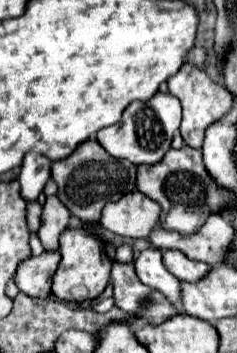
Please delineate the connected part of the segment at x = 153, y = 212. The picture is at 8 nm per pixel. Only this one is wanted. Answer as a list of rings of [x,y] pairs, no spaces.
[[[134,190],[122,196],[118,202],[106,204],[100,224],[118,236],[148,238],[150,230],[158,226],[158,218],[160,206],[142,192]]]

